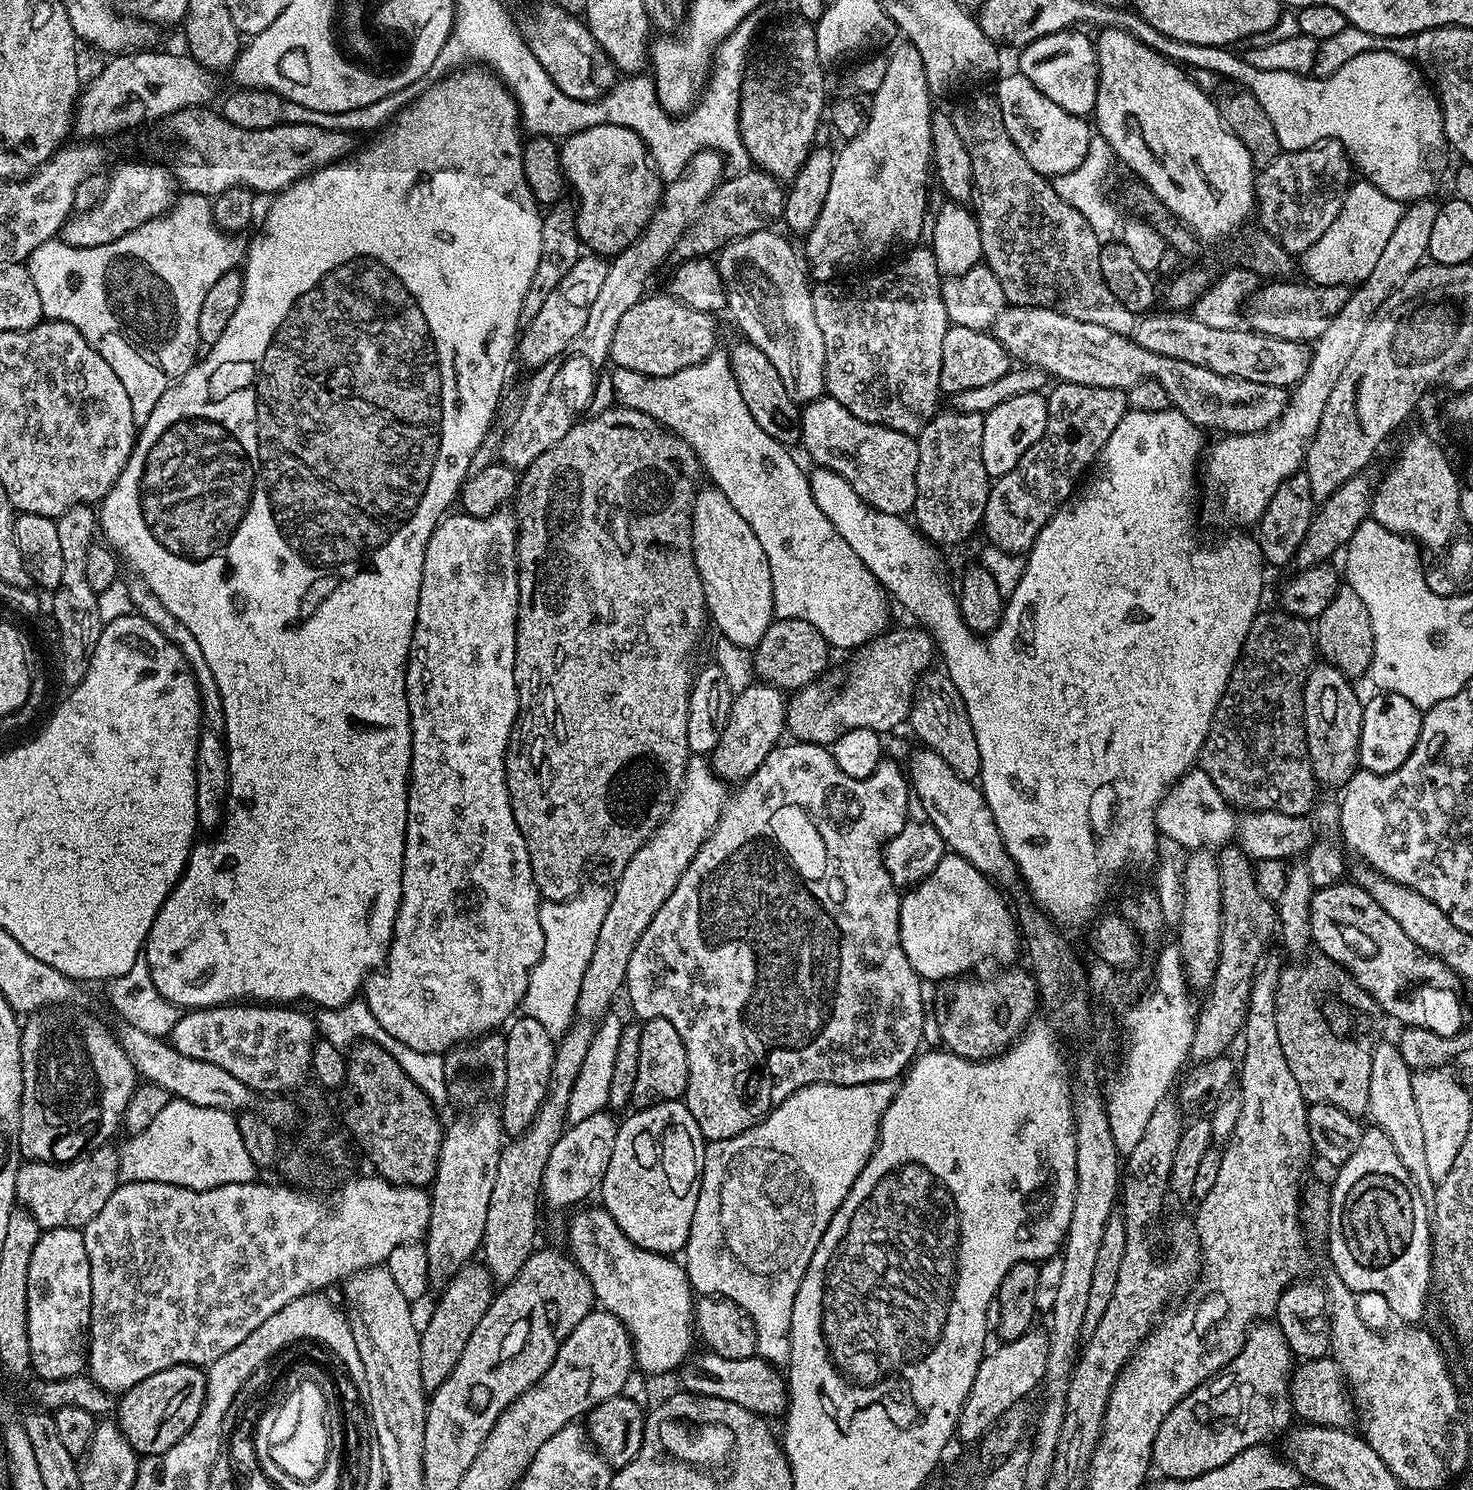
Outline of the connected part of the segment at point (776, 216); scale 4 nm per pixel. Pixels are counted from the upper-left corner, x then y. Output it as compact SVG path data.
M749 170L729 175L712 191L701 208L700 215L692 221L682 239L676 243L675 259L683 262L708 258L729 240L771 229L775 225L772 223L775 220L777 223L783 217L785 195L785 185L768 172Z

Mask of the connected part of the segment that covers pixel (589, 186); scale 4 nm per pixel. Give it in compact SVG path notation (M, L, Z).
M590 126L563 137L560 161L565 181L571 191L576 191L576 225L581 241L601 258L611 258L626 250L660 207L662 195L662 181L644 139L624 126Z

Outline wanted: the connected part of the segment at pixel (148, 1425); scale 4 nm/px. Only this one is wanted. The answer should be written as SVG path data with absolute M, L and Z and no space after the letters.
M179 1364L158 1370L158 1374L142 1378L142 1382L119 1397L114 1412L115 1423L119 1424L122 1434L137 1454L141 1457L157 1456L170 1450L170 1446L174 1446L174 1442L194 1426L204 1405L205 1390L206 1372L203 1367Z

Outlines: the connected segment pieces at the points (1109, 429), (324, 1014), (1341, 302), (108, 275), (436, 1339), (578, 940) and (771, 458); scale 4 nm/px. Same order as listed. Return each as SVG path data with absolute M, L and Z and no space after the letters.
M1057 383L1046 396L1047 422L1042 438L1022 454L1010 473L997 477L989 487L982 521L987 541L1010 554L1023 555L1032 548L1042 527L1073 495L1072 488L1086 468L1099 459L1106 441L1128 411L1127 393L1121 388L1090 387L1078 383Z
M362 998L351 1000L341 1008L323 1008L315 1013L314 1019L319 1035L341 1050L351 1049L357 1042L368 1041L384 1048L401 1066L404 1073L427 1094L437 1106L446 1104L448 1087L445 1080L445 1064L441 1053L412 1050L405 1043L398 1042L392 1035L383 1030L382 1024L374 1017L367 1003Z
M1268 282L1252 293L1246 304L1247 327L1251 331L1283 340L1315 342L1326 330L1326 326L1330 326L1330 322L1339 314L1342 306L1346 306L1349 289L1343 284L1322 286L1311 282L1288 283L1292 282Z
M184 194L163 216L138 226L138 230L130 230L130 234L126 234L114 242L106 242L106 246L75 248L59 238L48 240L42 246L38 246L38 250L34 250L34 254L28 256L26 267L30 278L34 278L38 298L42 298L44 316L48 320L61 320L74 326L74 330L78 330L82 334L82 338L86 338L86 342L90 342L90 346L94 346L94 350L98 350L98 354L102 354L102 358L106 358L110 370L114 370L114 374L118 374L118 382L122 382L126 394L130 394L130 410L134 410L134 422L139 426L146 422L146 418L150 418L150 410L154 410L154 406L158 406L158 398L162 398L162 394L166 394L168 387L175 384L180 377L186 374L186 370L190 370L196 363L198 353L202 348L198 338L198 310L202 310L202 301L206 299L206 293L209 292L210 286L214 286L214 282L218 282L218 278L222 278L222 274L233 271L243 261L246 255L246 244L243 239L241 241L239 239L241 239L239 235L225 234L220 231L214 222L212 200L209 197Z
M469 1262L453 1274L451 1280L443 1285L441 1292L444 1293L441 1294L440 1301L437 1302L436 1309L433 1310L432 1317L428 1320L428 1325L425 1328L423 1325L420 1332L421 1380L425 1393L428 1394L435 1392L438 1386L442 1386L442 1382L446 1382L446 1378L450 1378L454 1366L458 1366L458 1358L462 1358L462 1350L466 1350L466 1342L470 1342L470 1334L474 1334L474 1326L478 1326L478 1322L482 1322L482 1314L486 1314L486 1310L492 1304L494 1281L483 1263Z
M581 887L580 893L569 900L544 900L540 906L540 925L544 935L544 949L538 966L530 974L530 982L526 986L523 1015L534 1018L553 1038L559 1038L568 1031L576 1014L576 991L582 986L582 976L586 974L586 966L594 954L594 946L598 942L598 930L602 930L602 918L606 918L606 910L612 901L612 893L608 888Z
M717 350L702 362L698 362L694 366L686 366L686 370L678 370L678 374L670 374L669 376L646 377L641 372L613 367L611 369L612 392L616 395L615 403L619 407L638 410L642 414L654 418L659 424L664 425L668 431L676 433L677 436L681 436L692 447L693 457L697 461L700 459L701 466L708 471L708 476L712 479L709 481L716 488L722 490L722 494L726 494L730 506L734 506L734 510L738 510L738 514L742 514L742 518L746 518L746 522L750 522L750 530L754 530L754 534L758 534L758 542L762 542L762 550L766 550L766 562L770 562L773 613L781 620L810 622L810 626L814 626L814 630L818 630L818 634L822 634L822 638L826 638L826 642L833 649L859 649L869 640L881 635L889 627L888 604L890 605L890 597L880 587L879 582L874 578L874 574L870 569L864 565L862 558L858 558L858 554L854 554L854 550L850 550L846 538L842 538L842 534L838 534L838 530L834 530L834 526L830 526L830 518L826 518L826 514L822 514L822 510L818 510L818 502L814 502L814 498L812 497L812 491L808 485L805 469L802 470L796 465L795 458L788 453L791 451L785 445L780 444L774 438L770 438L770 434L766 434L766 430L762 430L762 426L758 426L758 422L754 422L754 417L750 414L750 410L746 410L746 402L742 402L742 394L738 390L738 382L732 373L729 357L725 353L723 356L722 352Z

